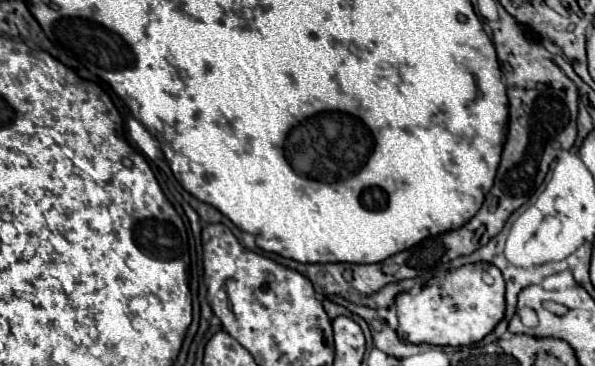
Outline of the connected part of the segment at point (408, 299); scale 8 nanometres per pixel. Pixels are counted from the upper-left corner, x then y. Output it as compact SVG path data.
M475 263L453 269L443 283L425 287L417 295L403 293L397 297L397 335L403 343L427 345L473 345L489 335L505 317L505 281L501 271L491 263Z

